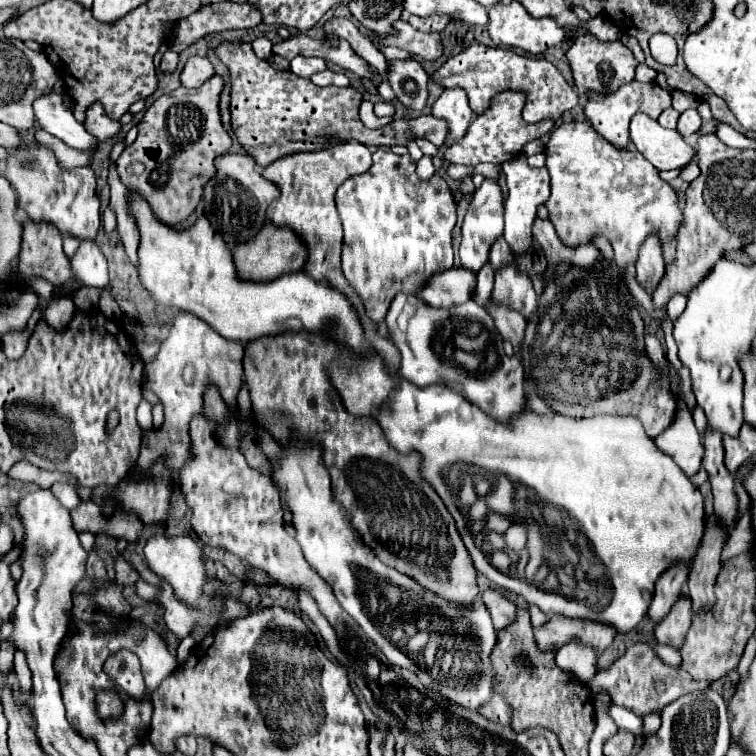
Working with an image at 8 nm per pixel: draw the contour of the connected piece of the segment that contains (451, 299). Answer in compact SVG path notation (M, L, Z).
M452 267L440 275L432 275L418 297L432 307L452 307L466 303L476 287L476 273Z

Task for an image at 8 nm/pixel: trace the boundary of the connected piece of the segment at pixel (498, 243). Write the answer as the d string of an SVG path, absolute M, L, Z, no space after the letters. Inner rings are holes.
M500 236L492 245L489 252L489 261L494 271L498 271L508 263L513 262L514 256L503 236Z

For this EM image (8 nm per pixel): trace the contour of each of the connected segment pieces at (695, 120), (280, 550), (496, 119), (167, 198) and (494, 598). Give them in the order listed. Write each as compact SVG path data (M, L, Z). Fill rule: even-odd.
M688 109L684 113L680 113L680 119L678 119L678 133L686 139L690 135L694 135L698 129L700 129L700 113L696 109Z
M200 415L190 423L194 457L176 473L176 483L186 497L186 505L192 509L192 529L198 539L210 547L236 553L252 569L266 573L286 589L304 589L314 597L320 611L330 615L336 605L332 587L314 573L296 539L288 535L276 483L268 475L252 469L238 449L222 447L212 433L212 425Z
M508 91L508 93L496 95L492 101L492 107L486 113L474 117L466 137L444 151L444 161L460 163L460 165L478 165L478 163L498 163L500 165L500 163L520 155L522 147L528 141L550 133L554 127L552 121L540 121L536 125L530 125L520 117L524 99L526 99L524 93L518 93L518 91Z
M214 75L200 89L178 87L156 99L138 123L138 139L116 161L122 183L140 191L156 217L168 225L178 225L198 207L204 183L216 173L214 159L230 149L232 141L218 113L222 87L222 77Z
M488 589L482 595L482 601L484 601L484 605L488 607L488 611L492 615L492 623L494 623L496 631L500 631L500 629L508 627L508 623L516 621L516 611L518 611L516 603L502 597L496 589Z

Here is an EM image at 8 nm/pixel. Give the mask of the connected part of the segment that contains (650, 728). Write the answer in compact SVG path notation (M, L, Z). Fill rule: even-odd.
M660 713L644 715L644 717L642 717L642 721L644 721L644 737L654 735L654 733L658 731L658 727L660 727Z

